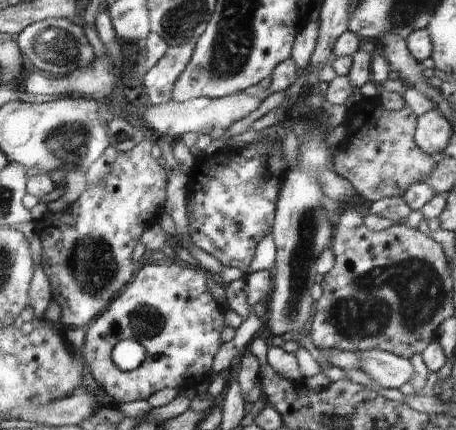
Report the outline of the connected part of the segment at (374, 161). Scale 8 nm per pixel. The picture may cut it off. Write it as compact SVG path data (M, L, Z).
M373 94L372 99L362 96L359 103L348 107L346 112L346 133L342 142L337 147L337 154L333 153L333 167L337 175L344 177L358 191L361 200L377 203L381 198L402 197L411 186L417 182L425 182L437 169L437 163L428 153L423 152L415 144L413 135L417 125L417 117L409 106L403 107L401 111L387 111L379 96Z

